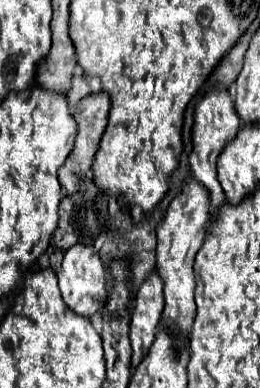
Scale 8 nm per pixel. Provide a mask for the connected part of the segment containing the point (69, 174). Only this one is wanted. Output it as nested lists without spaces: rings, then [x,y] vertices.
[[[105,93],[87,95],[77,105],[73,113],[77,121],[75,147],[69,153],[63,167],[59,169],[59,183],[65,193],[77,191],[81,175],[85,175],[91,169],[101,135],[107,127],[107,115],[109,115],[109,97]]]

